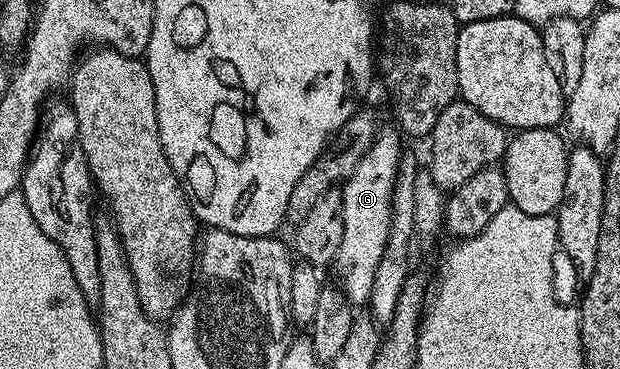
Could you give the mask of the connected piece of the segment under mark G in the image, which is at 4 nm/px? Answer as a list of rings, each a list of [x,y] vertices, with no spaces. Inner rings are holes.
[[[381,130],[368,153],[360,159],[356,169],[341,184],[344,237],[340,249],[332,260],[338,274],[337,286],[351,304],[365,306],[374,287],[375,275],[386,253],[393,215],[394,185],[401,167],[402,147],[399,137],[392,131]]]

